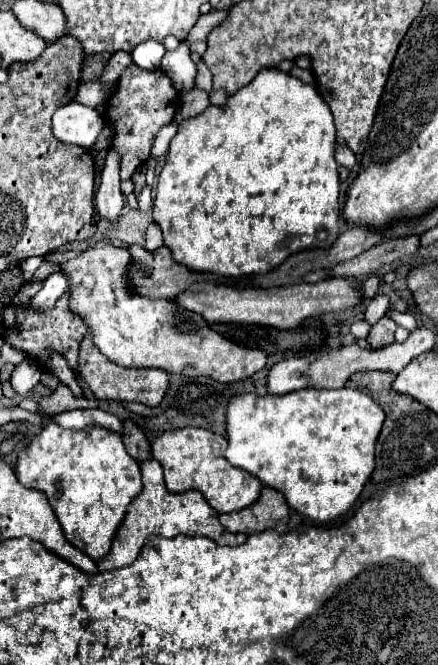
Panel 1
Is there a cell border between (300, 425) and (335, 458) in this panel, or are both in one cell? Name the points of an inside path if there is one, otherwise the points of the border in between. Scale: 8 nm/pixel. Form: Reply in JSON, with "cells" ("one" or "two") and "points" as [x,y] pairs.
{"cells":"one","points":[[323,451],[338,455]]}

